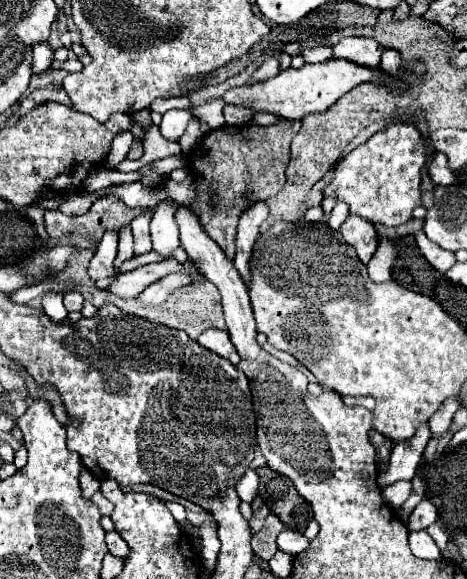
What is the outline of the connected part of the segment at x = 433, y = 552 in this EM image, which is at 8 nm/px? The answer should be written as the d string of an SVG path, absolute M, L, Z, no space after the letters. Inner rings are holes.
M416 530L410 532L410 550L416 558L424 558L424 560L442 560L438 546L434 544L432 536L426 530Z

